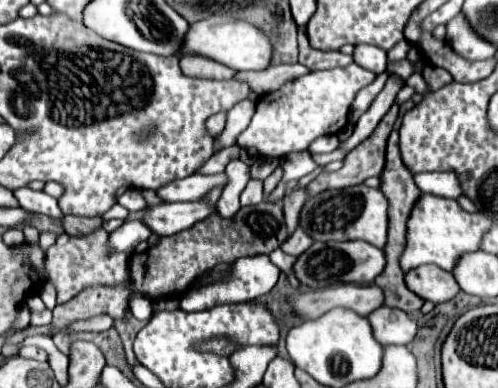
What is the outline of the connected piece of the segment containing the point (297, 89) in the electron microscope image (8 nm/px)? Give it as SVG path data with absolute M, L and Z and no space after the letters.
M357 64L347 68L317 70L307 76L285 82L279 90L265 94L257 102L255 116L245 132L239 134L237 144L241 148L255 148L259 156L283 158L291 152L307 150L309 144L323 134L339 134L347 124L349 106L355 94L373 82L373 74Z

